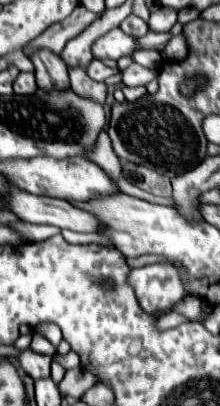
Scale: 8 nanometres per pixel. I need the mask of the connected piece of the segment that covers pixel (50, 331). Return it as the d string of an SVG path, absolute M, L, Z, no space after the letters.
M40 324L36 330L38 330L38 334L42 334L44 338L48 338L54 346L58 346L60 340L62 340L62 332L60 332L60 328L58 328L56 324Z

